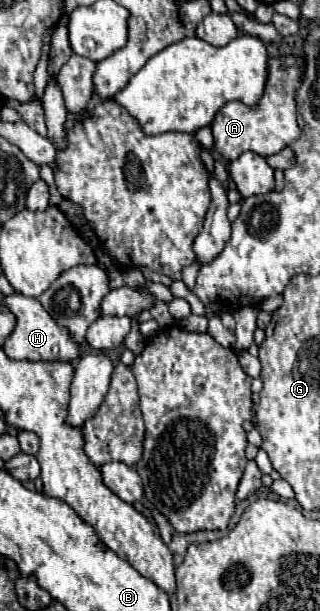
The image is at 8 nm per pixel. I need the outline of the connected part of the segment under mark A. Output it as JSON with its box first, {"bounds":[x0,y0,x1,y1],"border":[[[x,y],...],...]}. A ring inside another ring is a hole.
{"bounds":[212,55,304,161],"border":[[[294,55],[284,57],[272,57],[268,61],[268,83],[262,101],[252,109],[240,101],[226,103],[212,121],[212,133],[214,133],[214,149],[228,161],[236,159],[244,151],[254,151],[262,157],[274,155],[294,143],[300,137],[300,127],[296,123],[296,87],[300,85],[304,73],[304,59]]]}

